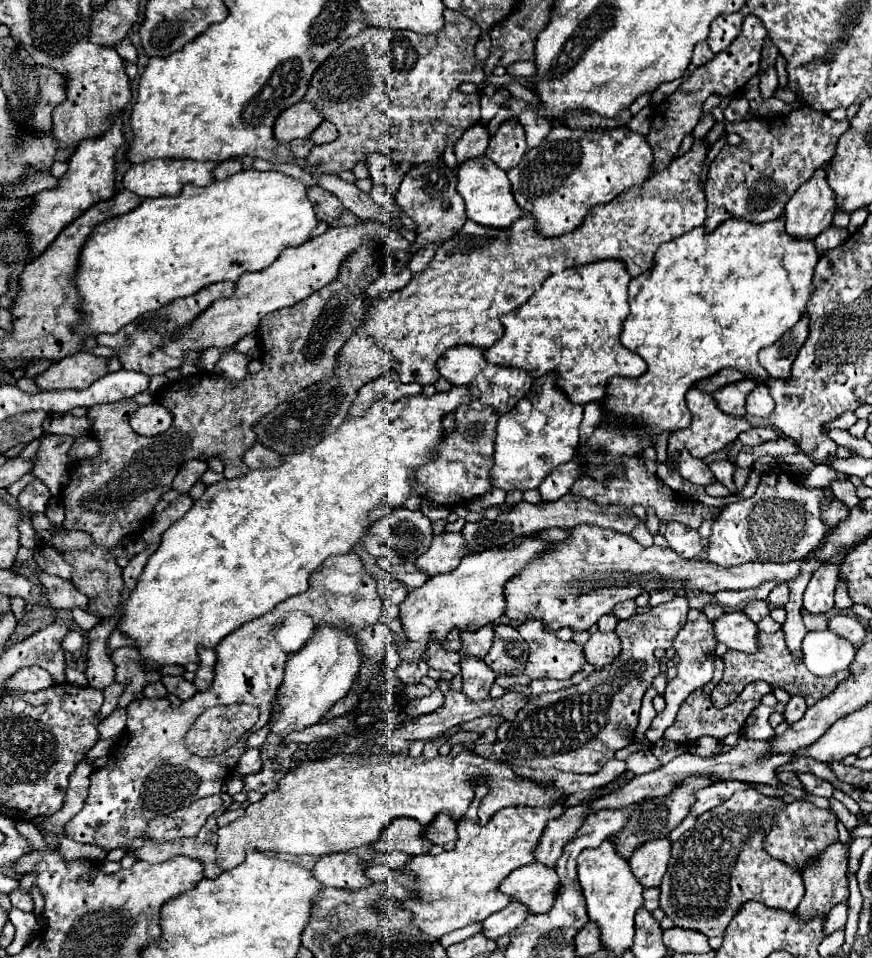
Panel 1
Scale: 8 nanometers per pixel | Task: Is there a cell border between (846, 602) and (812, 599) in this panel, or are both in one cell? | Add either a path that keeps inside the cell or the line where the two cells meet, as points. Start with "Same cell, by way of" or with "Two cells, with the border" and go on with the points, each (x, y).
Two cells, with the border (834, 608), (835, 589), (840, 580)

